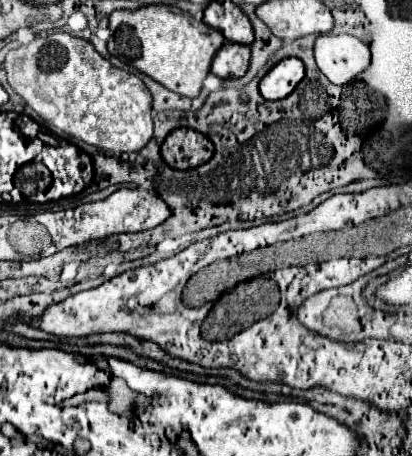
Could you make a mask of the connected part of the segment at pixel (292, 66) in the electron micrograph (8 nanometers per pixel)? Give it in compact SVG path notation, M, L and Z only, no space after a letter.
M287 57L267 71L267 75L259 81L259 91L267 101L285 99L303 77L305 77L303 61L297 57Z

